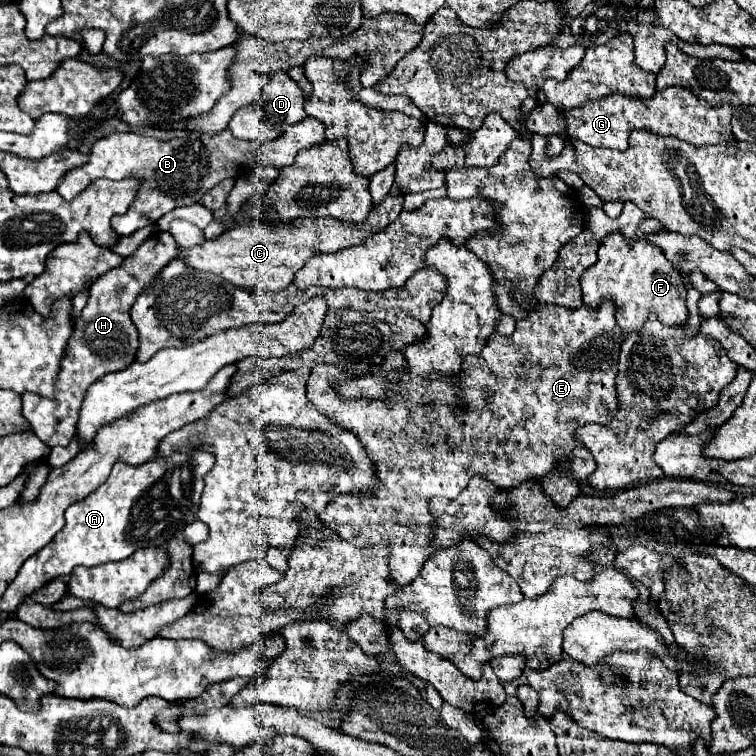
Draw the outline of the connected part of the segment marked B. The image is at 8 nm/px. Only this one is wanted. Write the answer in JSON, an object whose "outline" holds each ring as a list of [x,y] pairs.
{"outline":[[[306,117],[304,121],[288,127],[288,131],[284,131],[284,135],[280,135],[280,139],[274,139],[272,143],[240,141],[230,133],[230,129],[224,129],[216,135],[192,131],[188,137],[170,141],[160,141],[138,133],[114,133],[98,139],[90,151],[88,163],[68,171],[60,181],[60,187],[56,189],[64,199],[70,201],[76,197],[76,191],[84,191],[90,181],[98,177],[124,179],[134,175],[142,179],[140,191],[130,209],[124,215],[112,219],[112,229],[118,235],[126,237],[136,229],[146,227],[146,223],[150,221],[156,223],[162,215],[174,211],[176,207],[200,203],[202,195],[206,195],[212,187],[222,183],[226,177],[234,177],[238,165],[290,165],[302,149],[324,143],[324,139],[324,125],[314,117]]]}

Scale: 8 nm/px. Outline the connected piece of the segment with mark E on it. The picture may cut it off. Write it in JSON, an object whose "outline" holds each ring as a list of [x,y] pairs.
{"outline":[[[604,301],[600,309],[542,305],[530,311],[526,319],[518,321],[510,337],[492,333],[478,355],[466,355],[460,375],[452,375],[452,379],[432,379],[432,383],[428,383],[428,379],[408,379],[404,375],[406,385],[400,399],[344,399],[336,387],[344,383],[344,379],[356,375],[334,363],[316,365],[306,383],[306,399],[322,415],[340,423],[340,427],[352,431],[360,439],[376,471],[376,487],[372,491],[338,495],[320,513],[322,523],[356,547],[390,545],[390,575],[400,585],[408,585],[430,557],[428,547],[434,529],[426,505],[430,497],[440,495],[456,499],[472,475],[486,477],[502,489],[516,487],[530,479],[542,479],[548,473],[572,473],[576,481],[584,481],[596,469],[596,461],[580,443],[572,441],[572,431],[584,423],[608,423],[612,419],[618,407],[614,377],[622,341],[624,333],[620,333],[616,325],[612,301]]]}

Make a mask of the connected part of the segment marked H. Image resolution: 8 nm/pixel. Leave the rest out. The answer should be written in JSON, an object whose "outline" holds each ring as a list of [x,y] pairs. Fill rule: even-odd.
{"outline":[[[168,231],[154,233],[130,257],[126,257],[120,267],[104,273],[98,281],[92,283],[88,303],[82,309],[80,319],[76,319],[74,323],[74,333],[68,339],[68,347],[60,363],[60,373],[56,379],[56,399],[50,401],[34,393],[22,395],[22,415],[32,425],[32,431],[48,447],[64,447],[74,439],[78,411],[88,385],[110,371],[128,367],[134,361],[138,349],[138,331],[130,323],[130,309],[144,287],[148,287],[148,283],[156,279],[162,267],[170,259],[174,259],[178,251],[180,249],[176,247],[176,241],[172,239],[172,235],[168,235]]]}

